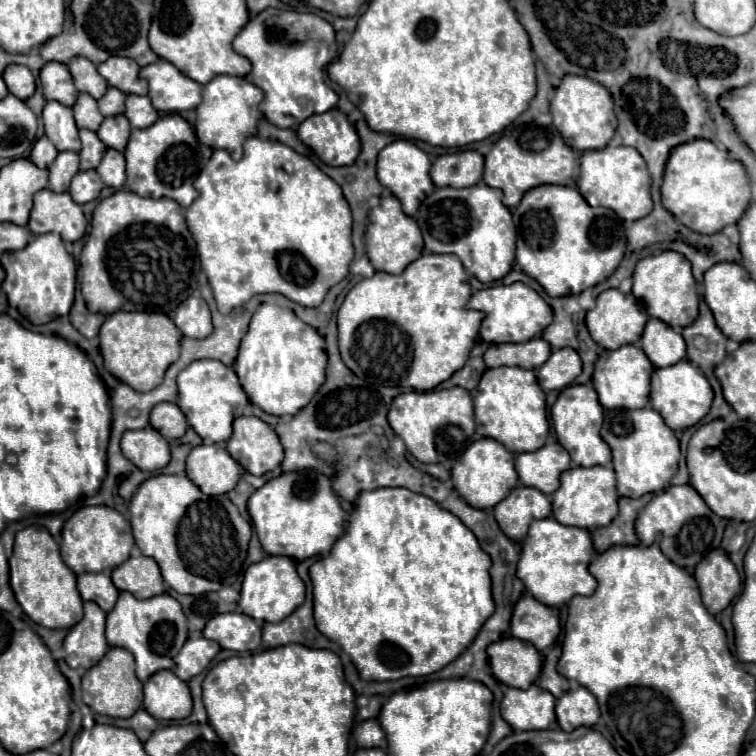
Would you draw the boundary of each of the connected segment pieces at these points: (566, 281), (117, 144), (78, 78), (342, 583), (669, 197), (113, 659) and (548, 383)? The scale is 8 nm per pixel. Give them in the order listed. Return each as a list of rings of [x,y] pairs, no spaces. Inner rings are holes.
[[[538,186],[528,190],[512,210],[512,216],[518,226],[516,262],[550,296],[580,294],[592,288],[616,270],[626,250],[622,220],[608,208],[592,208],[570,186]]]
[[[120,114],[120,116],[106,118],[98,130],[98,136],[108,148],[122,152],[128,144],[128,136],[130,136],[130,124],[128,124],[126,116]]]
[[[80,56],[72,58],[68,64],[68,70],[74,78],[78,92],[86,92],[98,100],[108,90],[108,82],[98,74],[96,66],[88,58],[80,58]]]
[[[378,488],[376,492],[362,492],[356,502],[356,512],[348,518],[348,528],[344,536],[338,538],[330,554],[318,560],[310,568],[310,578],[314,584],[314,618],[316,626],[322,634],[326,634],[332,642],[340,644],[342,650],[352,658],[354,666],[358,668],[364,680],[398,680],[404,676],[428,676],[438,672],[446,664],[450,664],[468,644],[476,638],[476,632],[482,628],[484,620],[494,612],[492,592],[490,592],[490,556],[482,552],[476,536],[464,528],[452,512],[440,508],[432,498],[420,496],[416,492],[408,492],[406,488]]]
[[[692,140],[672,150],[664,182],[662,204],[684,226],[698,234],[716,234],[728,224],[736,224],[750,204],[750,186],[744,166],[730,158],[728,150],[722,150],[710,140]]]
[[[110,648],[106,656],[82,676],[84,704],[112,718],[130,718],[142,706],[142,682],[134,674],[134,656],[124,648]]]
[[[560,348],[550,354],[550,358],[536,370],[538,384],[544,390],[562,390],[574,382],[582,372],[582,362],[576,350]]]

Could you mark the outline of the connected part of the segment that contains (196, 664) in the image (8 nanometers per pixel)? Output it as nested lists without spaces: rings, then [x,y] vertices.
[[[204,636],[190,638],[174,660],[176,662],[174,674],[180,676],[180,680],[188,682],[192,676],[200,674],[212,662],[212,658],[218,654],[218,650],[220,650],[220,646],[214,640],[208,640]]]

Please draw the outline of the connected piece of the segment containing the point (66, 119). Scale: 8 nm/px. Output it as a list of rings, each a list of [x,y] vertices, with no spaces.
[[[48,102],[42,112],[46,136],[52,140],[52,144],[64,152],[80,152],[80,138],[78,138],[78,128],[74,122],[72,108],[60,104],[60,102]]]

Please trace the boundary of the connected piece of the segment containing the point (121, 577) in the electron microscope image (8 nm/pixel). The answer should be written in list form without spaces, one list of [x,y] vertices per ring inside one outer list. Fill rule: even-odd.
[[[134,556],[112,572],[116,588],[130,592],[136,598],[152,598],[164,594],[164,580],[160,568],[152,558]]]

